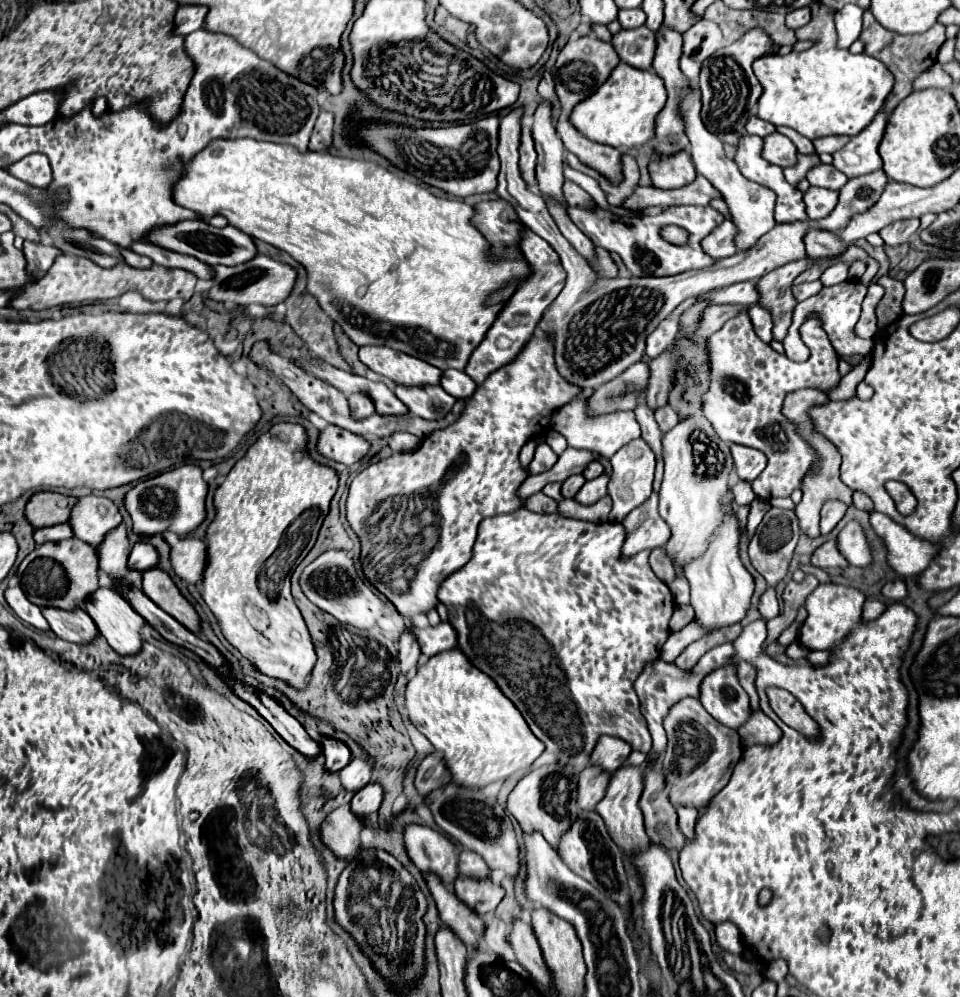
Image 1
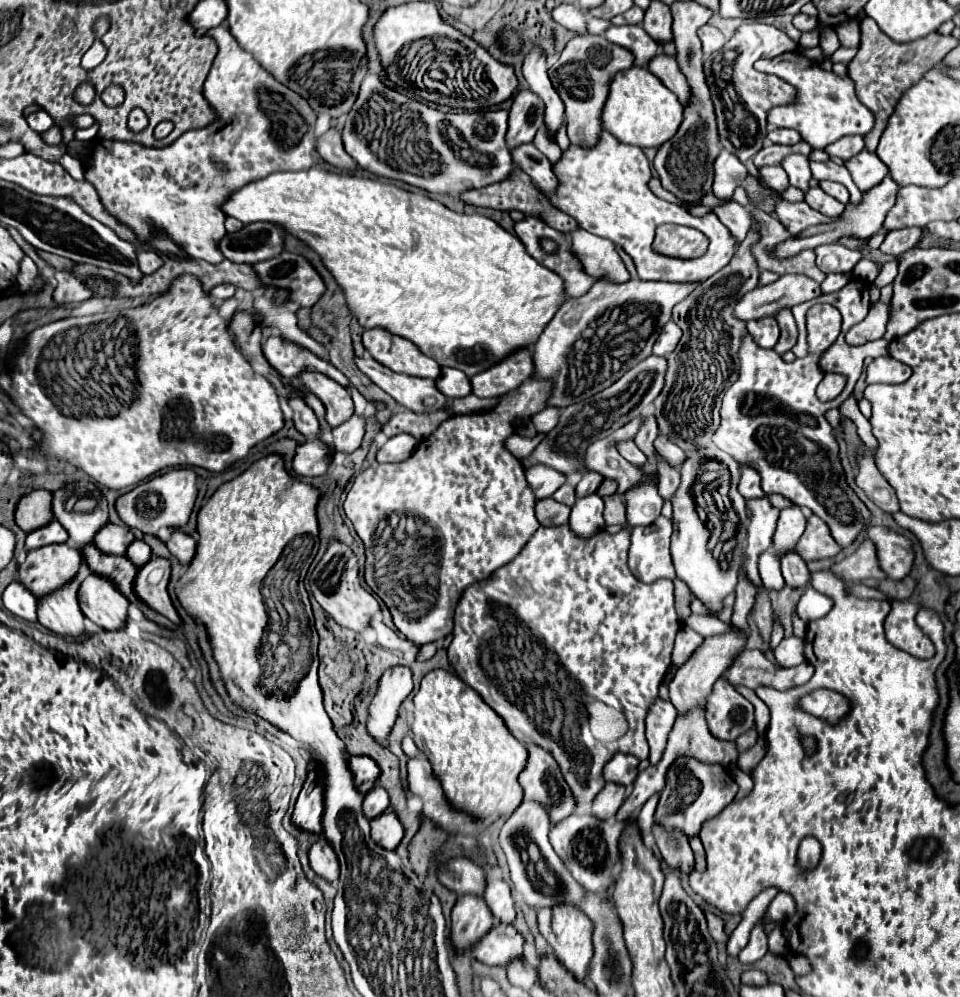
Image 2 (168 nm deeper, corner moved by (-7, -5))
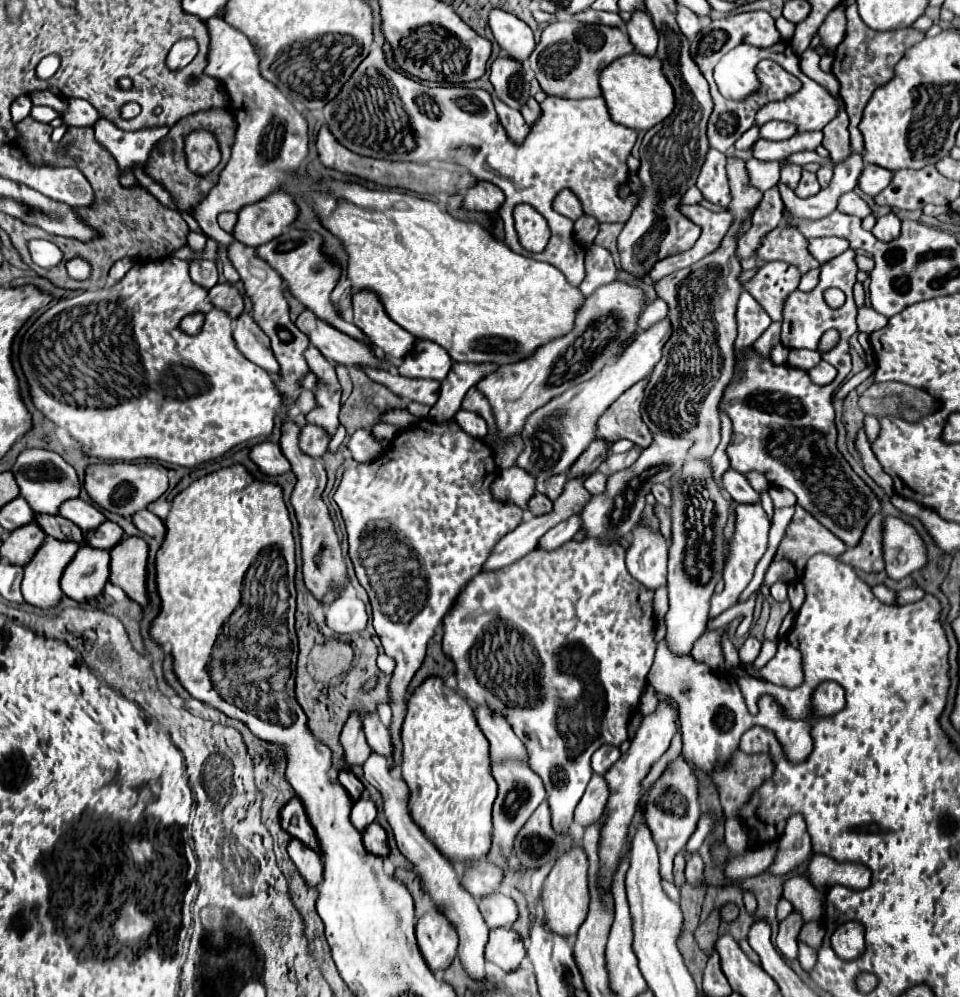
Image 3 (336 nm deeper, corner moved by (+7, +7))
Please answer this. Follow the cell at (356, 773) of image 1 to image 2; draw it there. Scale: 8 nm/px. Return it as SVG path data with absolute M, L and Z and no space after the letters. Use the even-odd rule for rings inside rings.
M375 786L375 790L371 790L371 794L365 796L365 802L363 802L363 812L369 816L369 818L377 818L385 812L389 812L389 794L381 788L381 786Z

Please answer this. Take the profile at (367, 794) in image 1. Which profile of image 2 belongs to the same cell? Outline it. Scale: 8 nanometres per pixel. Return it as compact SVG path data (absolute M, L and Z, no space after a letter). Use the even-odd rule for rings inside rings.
M393 812L385 814L383 818L371 820L371 838L381 848L395 850L403 838L403 826Z

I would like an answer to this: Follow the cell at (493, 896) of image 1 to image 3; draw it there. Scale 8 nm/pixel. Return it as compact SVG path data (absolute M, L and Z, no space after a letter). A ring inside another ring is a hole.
M439 908L425 912L415 928L419 950L429 968L441 972L451 966L457 954L457 930Z

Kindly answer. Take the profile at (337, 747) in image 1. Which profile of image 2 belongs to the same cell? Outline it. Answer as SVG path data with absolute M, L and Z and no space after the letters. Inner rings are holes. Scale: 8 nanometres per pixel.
M349 758L349 766L351 766L351 772L355 774L355 786L361 794L367 794L373 786L375 786L375 780L379 778L379 768L377 764L371 760L371 758Z

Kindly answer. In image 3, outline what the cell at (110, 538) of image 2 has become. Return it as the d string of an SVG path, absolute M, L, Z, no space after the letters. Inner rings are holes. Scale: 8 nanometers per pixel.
M75 498L75 500L69 500L69 502L63 502L59 514L63 518L69 518L73 524L77 524L83 532L89 532L89 530L97 530L97 526L101 526L101 522L105 522L105 514L95 508L93 504L81 500L81 498Z

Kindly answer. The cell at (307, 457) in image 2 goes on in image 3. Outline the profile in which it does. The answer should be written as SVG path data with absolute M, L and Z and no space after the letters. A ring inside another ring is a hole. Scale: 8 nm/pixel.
M277 442L257 444L251 450L251 458L269 476L279 476L279 474L285 474L285 472L291 470L289 460L281 454L281 446Z

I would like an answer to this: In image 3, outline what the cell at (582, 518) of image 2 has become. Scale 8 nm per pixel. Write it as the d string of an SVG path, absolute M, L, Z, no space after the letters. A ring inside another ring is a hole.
M573 514L565 522L559 522L551 530L547 530L545 536L539 540L539 546L545 548L545 550L555 550L557 546L569 542L579 530L581 530L581 516L579 514Z

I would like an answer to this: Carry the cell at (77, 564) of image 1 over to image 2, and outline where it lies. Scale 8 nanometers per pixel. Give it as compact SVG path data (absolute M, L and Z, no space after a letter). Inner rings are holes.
M67 544L41 546L37 550L29 550L27 560L19 566L19 580L39 598L63 586L67 578L73 578L81 564L81 552Z

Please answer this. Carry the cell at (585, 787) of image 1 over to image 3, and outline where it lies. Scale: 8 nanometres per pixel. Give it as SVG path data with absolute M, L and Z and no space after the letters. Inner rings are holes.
M593 774L581 802L575 808L575 821L569 828L573 836L577 837L579 833L583 835L584 827L581 826L589 826L599 820L605 808L605 798L609 798L609 786L605 786L605 778L601 778L599 774Z

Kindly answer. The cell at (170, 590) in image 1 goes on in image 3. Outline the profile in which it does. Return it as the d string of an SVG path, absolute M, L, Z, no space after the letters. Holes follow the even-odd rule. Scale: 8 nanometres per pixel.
M125 538L111 550L109 582L123 588L131 600L149 606L147 594L149 546L143 538Z

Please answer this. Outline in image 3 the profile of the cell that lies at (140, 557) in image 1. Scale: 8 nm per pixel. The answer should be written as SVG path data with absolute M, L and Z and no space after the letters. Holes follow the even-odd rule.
M105 522L105 524L101 524L97 530L93 530L93 532L87 532L85 534L85 538L87 538L87 542L89 542L89 546L93 546L93 548L101 548L101 550L111 550L113 546L117 546L117 542L121 542L121 538L123 538L123 528L119 526L119 524L115 524L115 522Z

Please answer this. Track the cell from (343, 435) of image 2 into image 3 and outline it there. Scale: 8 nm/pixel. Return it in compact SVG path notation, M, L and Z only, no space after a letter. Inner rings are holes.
M307 424L301 430L301 442L299 442L299 446L301 446L301 450L305 454L319 458L319 456L323 456L327 452L331 440L333 440L331 434L325 434L325 430L321 430L319 426L309 426Z

